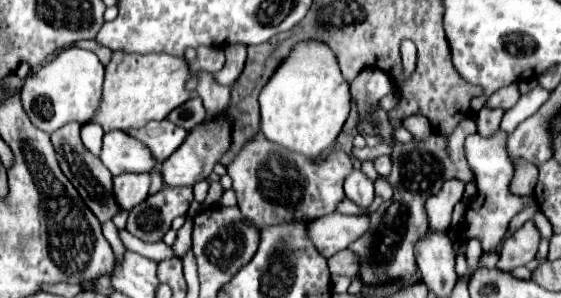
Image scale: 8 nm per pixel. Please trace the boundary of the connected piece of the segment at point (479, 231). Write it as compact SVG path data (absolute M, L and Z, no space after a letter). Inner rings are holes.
M500 130L492 138L482 138L480 134L472 134L466 138L466 158L476 176L478 192L472 198L472 204L466 210L466 220L460 236L464 240L480 240L482 250L490 252L490 248L498 248L506 236L508 224L512 216L516 216L527 202L534 200L533 195L516 196L510 192L510 182L514 175L514 166L508 162L506 154L506 134Z

